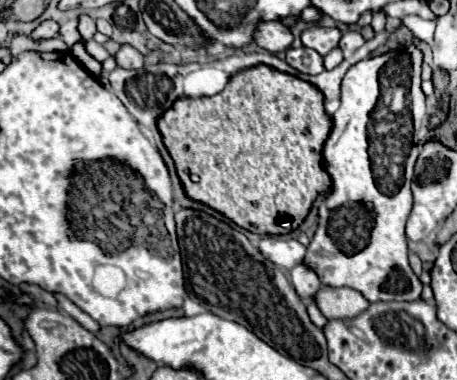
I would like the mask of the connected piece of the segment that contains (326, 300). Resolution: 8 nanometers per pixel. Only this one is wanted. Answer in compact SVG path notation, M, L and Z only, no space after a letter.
M320 286L320 290L314 294L314 304L330 320L330 318L354 318L354 314L366 310L370 302L366 302L366 298L362 298L362 294L358 294L352 288Z

